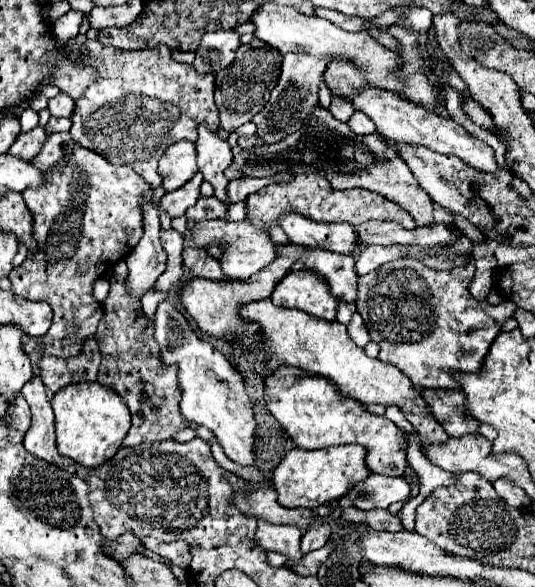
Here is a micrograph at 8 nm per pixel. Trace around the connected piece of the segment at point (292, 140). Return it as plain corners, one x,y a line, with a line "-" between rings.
316,106
316,110
312,110
302,130
290,134
282,142
256,146
256,150
242,150
224,170
224,176
228,180
238,180
248,176
272,176
278,172
316,172
328,178
332,188
366,188
370,192
382,194
388,200
400,204
416,220
418,226
426,226
432,222
454,222
450,210
428,198
428,194
412,176
406,162
396,154
396,150
386,146
378,134
358,136
348,128
348,124
336,122
336,118
332,118
332,114
322,106

